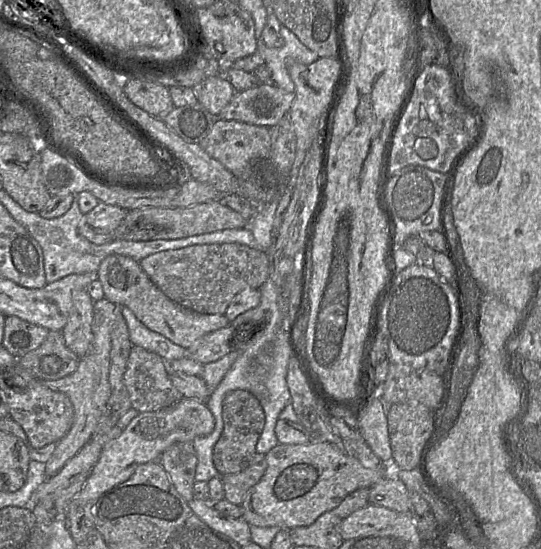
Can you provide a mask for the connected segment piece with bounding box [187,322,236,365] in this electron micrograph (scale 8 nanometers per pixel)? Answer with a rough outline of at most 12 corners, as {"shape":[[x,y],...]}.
{"shape":[[228,326],[199,338],[187,357],[202,365],[221,359],[234,349],[236,335]]}

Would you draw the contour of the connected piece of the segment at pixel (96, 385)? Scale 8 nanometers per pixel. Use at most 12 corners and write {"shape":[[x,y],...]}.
{"shape":[[94,301],[93,341],[74,373],[41,380],[66,394],[73,424],[46,462],[58,473],[94,436],[111,394],[116,304]]}

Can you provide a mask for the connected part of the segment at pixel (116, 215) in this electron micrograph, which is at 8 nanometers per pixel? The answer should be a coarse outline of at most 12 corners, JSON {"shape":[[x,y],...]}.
{"shape":[[99,202],[79,223],[78,232],[102,245],[127,210]]}

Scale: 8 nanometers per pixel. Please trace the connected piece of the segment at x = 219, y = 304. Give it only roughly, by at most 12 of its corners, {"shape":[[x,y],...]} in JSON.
{"shape":[[202,244],[140,262],[172,301],[224,314],[270,274],[265,251]]}

